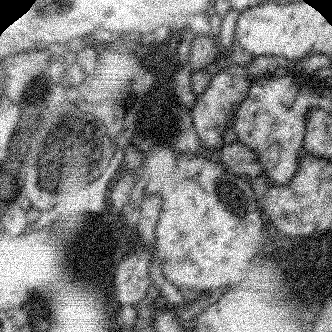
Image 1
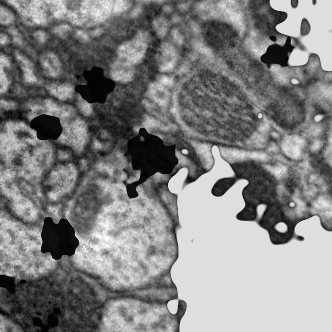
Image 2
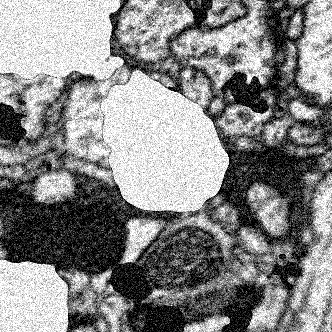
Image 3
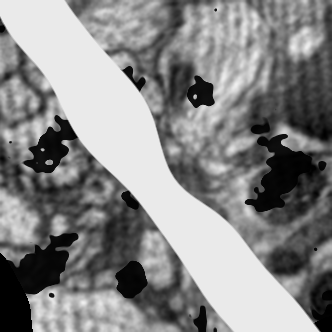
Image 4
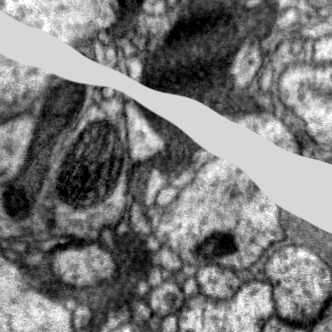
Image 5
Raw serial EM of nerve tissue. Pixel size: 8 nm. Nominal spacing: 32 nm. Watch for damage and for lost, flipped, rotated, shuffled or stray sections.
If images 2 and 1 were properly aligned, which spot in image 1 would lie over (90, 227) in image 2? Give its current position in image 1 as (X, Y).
(232, 212)

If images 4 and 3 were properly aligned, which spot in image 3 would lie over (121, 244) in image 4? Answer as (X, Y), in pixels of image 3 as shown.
(281, 170)

